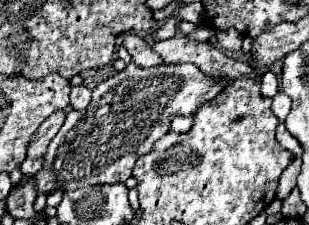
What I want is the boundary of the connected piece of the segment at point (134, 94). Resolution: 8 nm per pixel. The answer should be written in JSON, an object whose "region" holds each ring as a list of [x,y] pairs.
{"region":[[[127,64],[127,68],[93,90],[93,102],[85,110],[67,114],[65,124],[51,140],[45,154],[45,168],[35,174],[37,190],[51,192],[63,188],[65,192],[93,186],[115,184],[131,176],[135,160],[147,154],[153,144],[169,132],[173,116],[191,116],[197,108],[217,96],[225,86],[203,74],[193,64],[141,68]]]}

